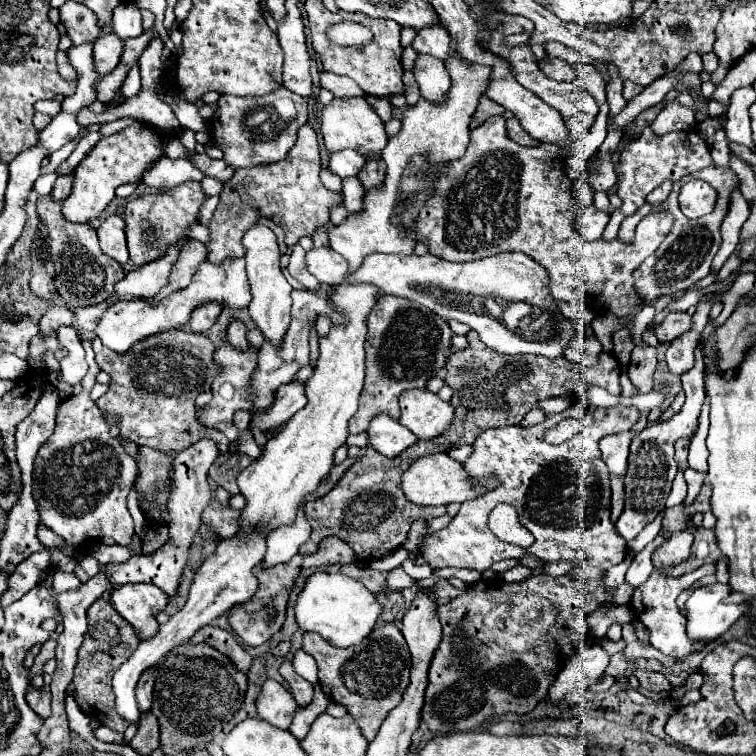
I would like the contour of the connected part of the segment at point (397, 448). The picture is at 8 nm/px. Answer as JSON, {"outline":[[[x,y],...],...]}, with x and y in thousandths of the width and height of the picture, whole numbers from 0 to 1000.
{"outline":[[[511,548],[495,550],[487,561],[484,574],[487,574],[487,587],[497,598],[513,606],[526,603],[532,595],[537,595],[553,582],[537,563],[532,563],[526,556],[519,556]]]}

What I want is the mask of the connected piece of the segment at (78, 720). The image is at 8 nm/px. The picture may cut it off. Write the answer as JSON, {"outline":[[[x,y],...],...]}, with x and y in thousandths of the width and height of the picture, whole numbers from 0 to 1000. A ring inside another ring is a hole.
{"outline":[[[87,918],[87,942],[90,942],[90,955],[93,955],[93,966],[95,968],[103,968],[106,974],[111,974],[127,992],[140,992],[140,995],[153,995],[156,987],[153,984],[138,984],[138,981],[130,981],[124,976],[124,968],[119,966],[119,950],[106,942],[101,926],[95,918]]]}

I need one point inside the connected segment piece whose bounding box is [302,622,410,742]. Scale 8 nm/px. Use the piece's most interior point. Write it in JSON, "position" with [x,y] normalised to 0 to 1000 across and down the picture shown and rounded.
{"position":[487,899]}

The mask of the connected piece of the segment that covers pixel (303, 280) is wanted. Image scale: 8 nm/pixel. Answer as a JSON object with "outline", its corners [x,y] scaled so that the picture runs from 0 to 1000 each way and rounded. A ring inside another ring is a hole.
{"outline":[[[389,323],[386,325],[386,336],[384,336],[381,357],[384,357],[386,368],[392,368],[397,376],[402,376],[405,381],[410,381],[410,384],[418,386],[423,381],[423,373],[415,365],[410,365],[410,360],[405,357],[405,352],[402,352],[402,336],[405,336],[405,331],[397,323]]]}

